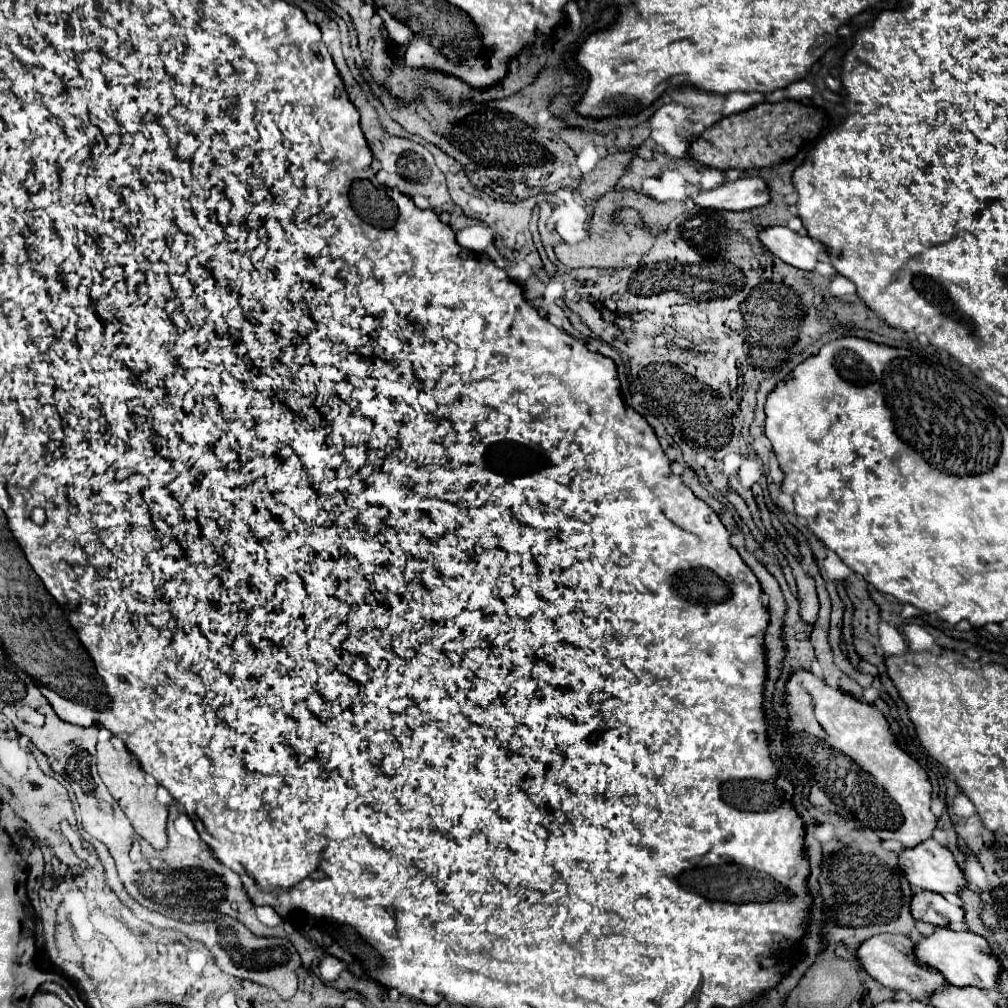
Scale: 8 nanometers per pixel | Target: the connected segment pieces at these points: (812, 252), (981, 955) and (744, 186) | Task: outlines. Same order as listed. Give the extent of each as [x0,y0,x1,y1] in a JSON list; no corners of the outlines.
[[759,227,827,271],[917,927,1003,991],[695,177,771,211]]

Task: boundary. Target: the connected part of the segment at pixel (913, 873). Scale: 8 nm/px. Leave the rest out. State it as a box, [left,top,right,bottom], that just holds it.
[899,839,967,895]

